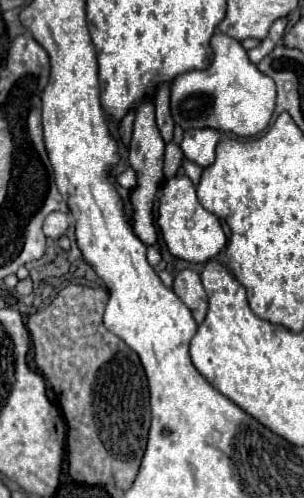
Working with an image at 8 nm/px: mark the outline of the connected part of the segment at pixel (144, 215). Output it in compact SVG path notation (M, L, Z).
M145 101L137 107L137 117L133 125L133 139L129 147L129 163L137 173L137 187L131 189L131 207L133 207L133 233L145 243L161 251L159 245L159 233L155 227L155 217L153 217L153 205L155 205L155 195L159 189L159 183L163 181L163 149L165 143L159 135L159 129L155 125L155 107L153 101Z

